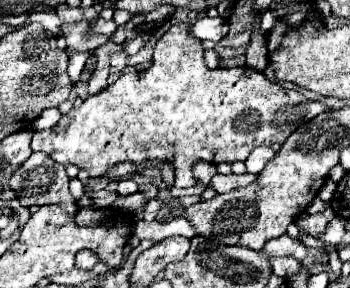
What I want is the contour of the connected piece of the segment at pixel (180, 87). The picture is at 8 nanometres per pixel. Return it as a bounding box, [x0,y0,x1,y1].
[31,24,329,188]

